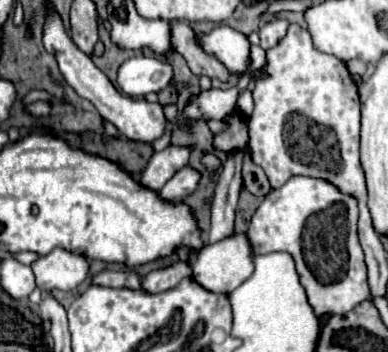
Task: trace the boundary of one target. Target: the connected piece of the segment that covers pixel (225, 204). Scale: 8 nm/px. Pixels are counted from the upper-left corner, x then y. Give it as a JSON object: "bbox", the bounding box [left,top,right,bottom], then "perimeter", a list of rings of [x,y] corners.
{"bbox":[208,152,242,244],"perimeter":[[[240,152],[228,154],[224,172],[220,174],[218,184],[214,188],[212,230],[208,234],[210,244],[234,236],[234,212],[236,212],[236,204],[238,204],[238,194],[242,190],[240,170],[242,170]]]}

